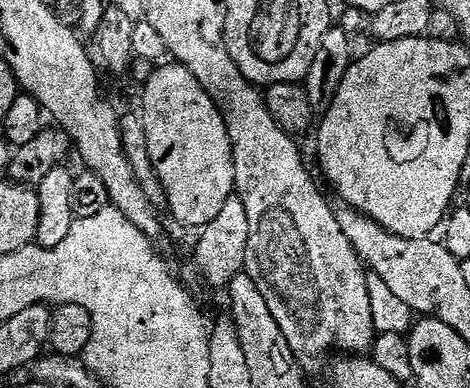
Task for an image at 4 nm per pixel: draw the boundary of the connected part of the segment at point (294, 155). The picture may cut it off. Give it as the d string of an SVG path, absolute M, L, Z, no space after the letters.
M260 94L215 97L213 102L217 104L229 128L229 140L234 144L235 191L243 200L246 219L250 222L244 270L253 278L255 285L259 285L259 293L263 293L263 301L267 301L267 309L271 309L271 317L275 317L279 329L283 329L283 337L287 337L294 355L305 360L317 359L328 351L368 352L375 332L367 289L367 268L354 248L349 251L352 247L349 238L341 239L344 233L337 220L337 212L332 206L329 208L324 193L309 176L301 160L301 151L297 148L298 140L273 120Z

